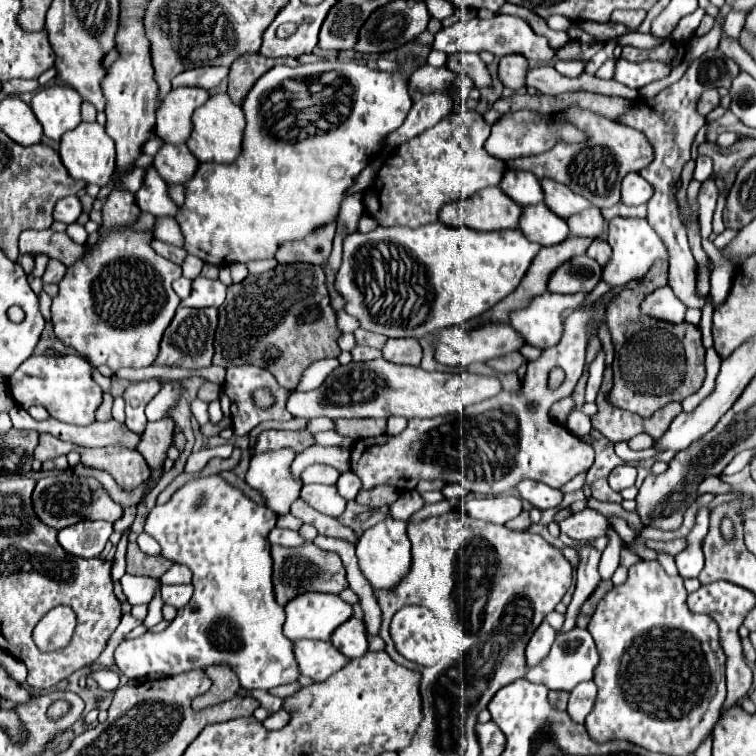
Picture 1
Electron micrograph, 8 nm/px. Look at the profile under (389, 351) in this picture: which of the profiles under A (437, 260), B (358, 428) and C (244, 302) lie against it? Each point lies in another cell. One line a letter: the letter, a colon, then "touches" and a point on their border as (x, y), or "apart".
A: touches (404, 337)
B: apart
C: apart

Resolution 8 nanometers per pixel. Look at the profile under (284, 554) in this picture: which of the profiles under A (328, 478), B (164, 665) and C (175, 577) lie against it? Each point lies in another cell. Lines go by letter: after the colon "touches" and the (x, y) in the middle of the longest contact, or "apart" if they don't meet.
A: apart
B: touches (271, 578)
C: apart

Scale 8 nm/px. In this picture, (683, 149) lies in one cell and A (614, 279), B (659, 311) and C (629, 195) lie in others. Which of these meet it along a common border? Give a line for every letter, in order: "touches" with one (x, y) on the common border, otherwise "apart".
A: touches (658, 236)
B: touches (677, 296)
C: touches (649, 183)

